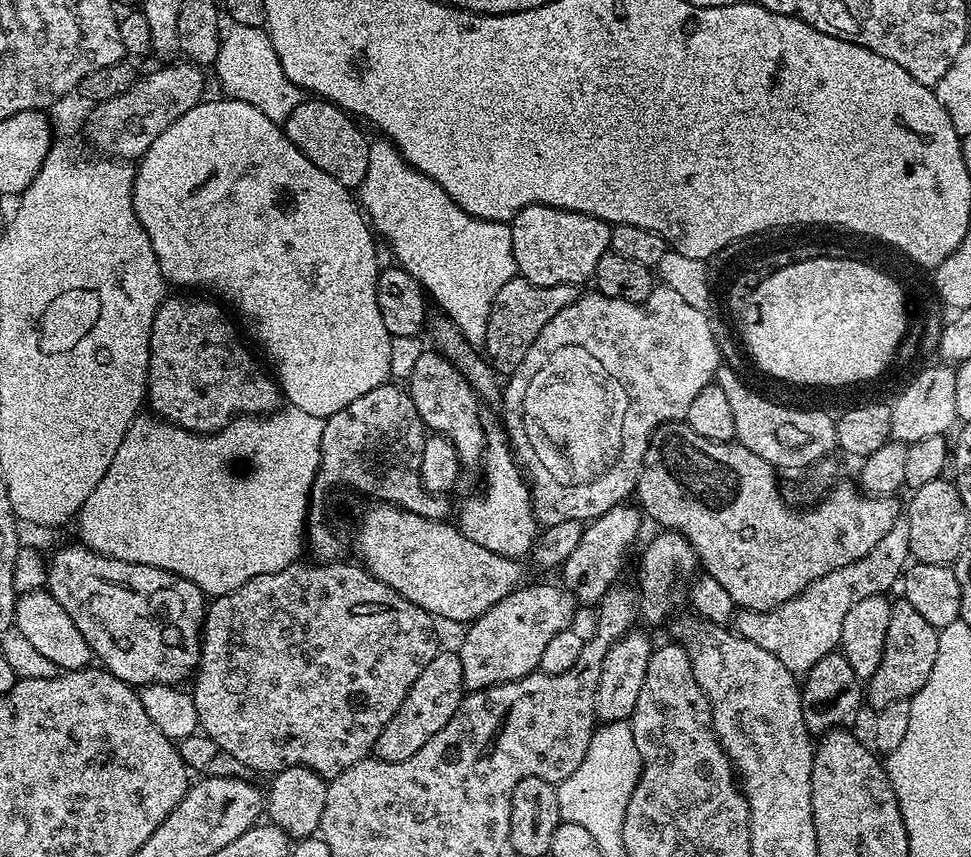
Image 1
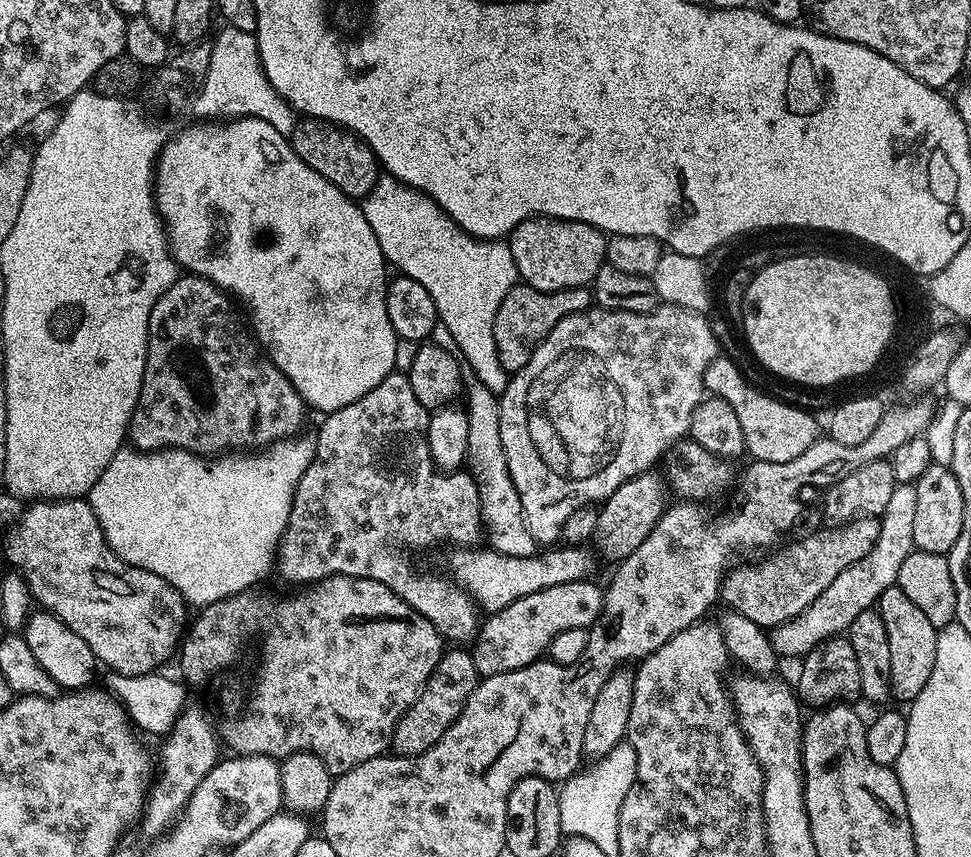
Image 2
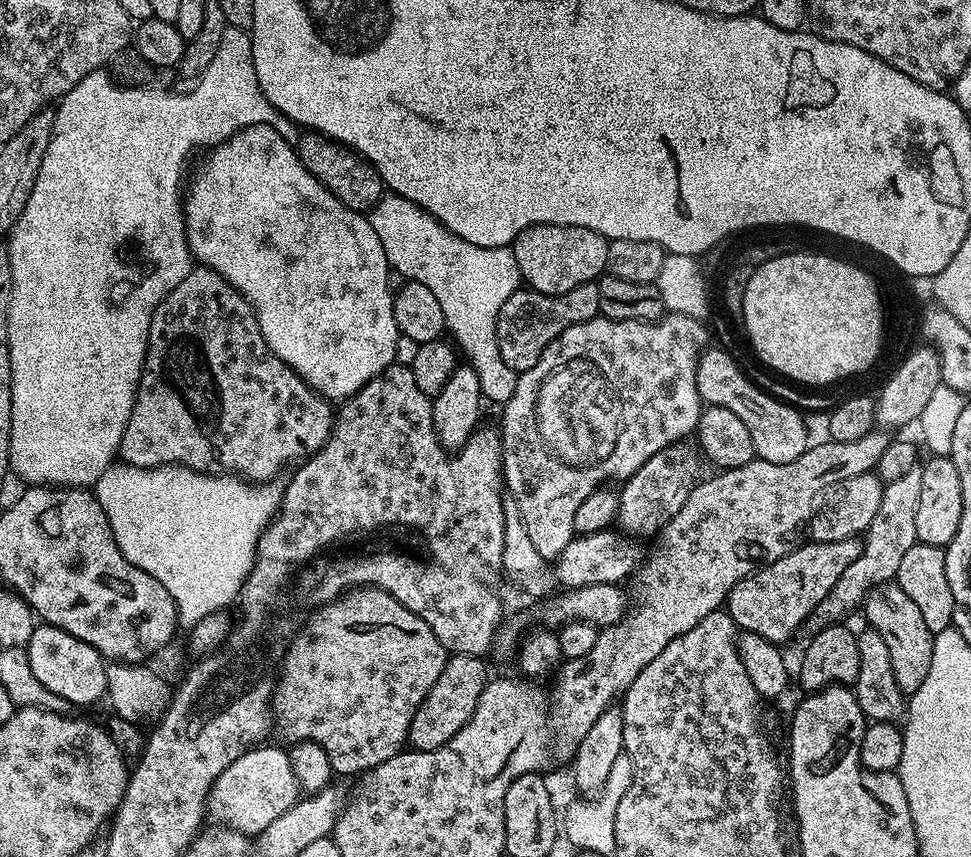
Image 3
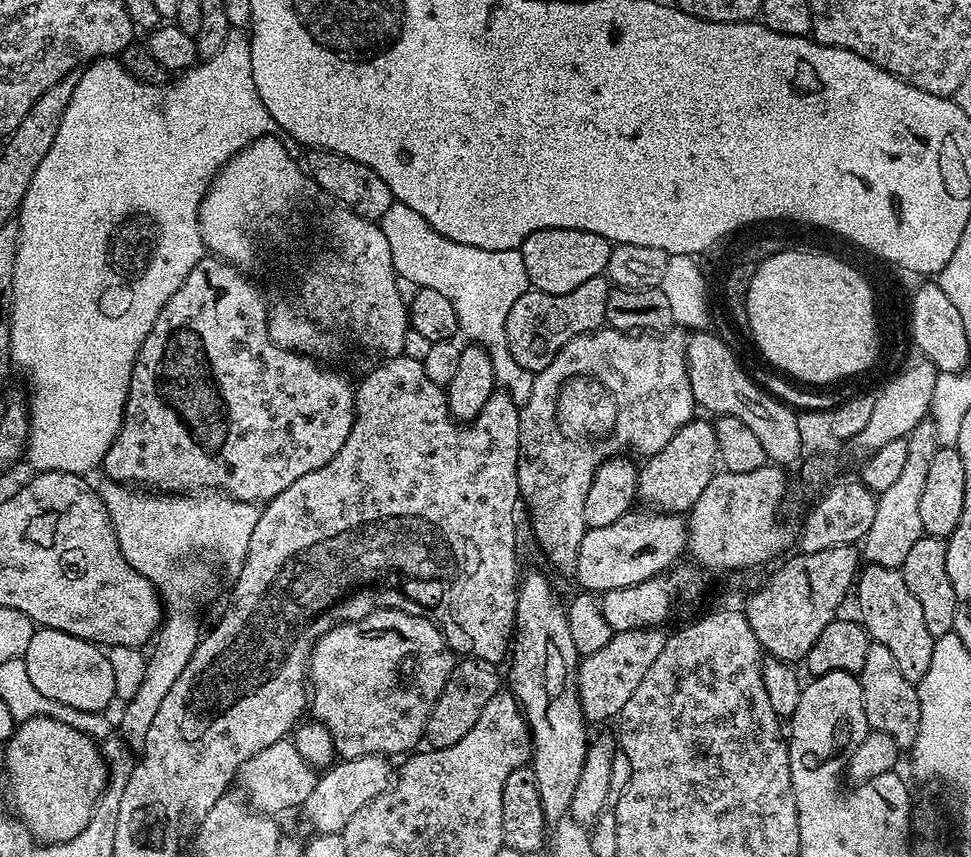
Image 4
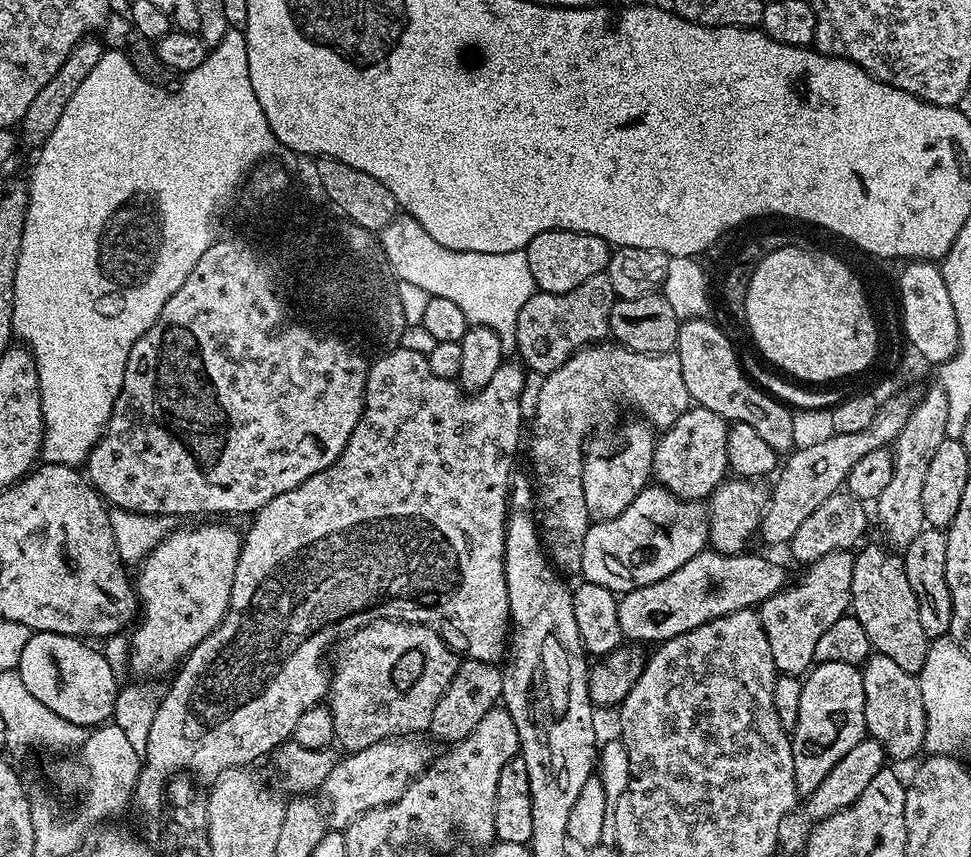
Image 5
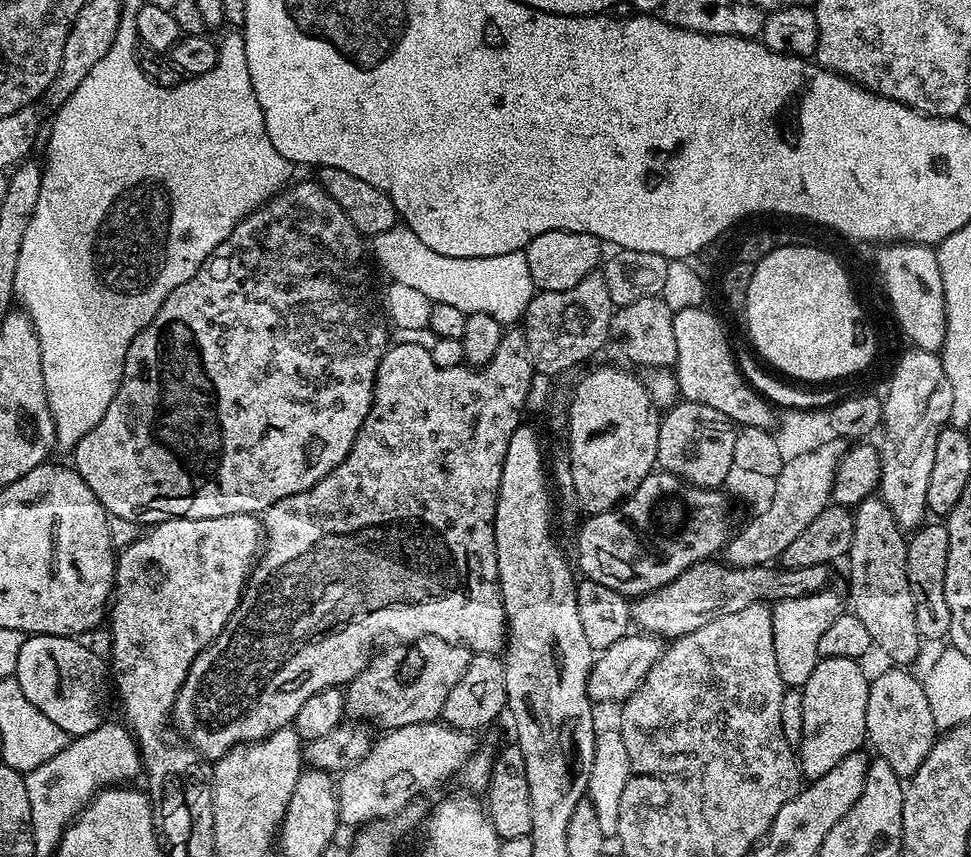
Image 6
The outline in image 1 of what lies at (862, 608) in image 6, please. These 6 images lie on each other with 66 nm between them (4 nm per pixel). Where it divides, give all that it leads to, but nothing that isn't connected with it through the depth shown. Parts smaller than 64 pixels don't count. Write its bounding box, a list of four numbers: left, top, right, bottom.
[866,598,938,710]

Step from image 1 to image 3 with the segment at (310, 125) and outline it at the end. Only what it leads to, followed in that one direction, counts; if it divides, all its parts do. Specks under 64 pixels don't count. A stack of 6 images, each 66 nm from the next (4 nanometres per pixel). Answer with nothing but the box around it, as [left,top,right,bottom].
[294,130,386,210]

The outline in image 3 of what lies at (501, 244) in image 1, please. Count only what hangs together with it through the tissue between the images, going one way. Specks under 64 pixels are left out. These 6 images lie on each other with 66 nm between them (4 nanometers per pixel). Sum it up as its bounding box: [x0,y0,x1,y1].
[367,194,522,406]

